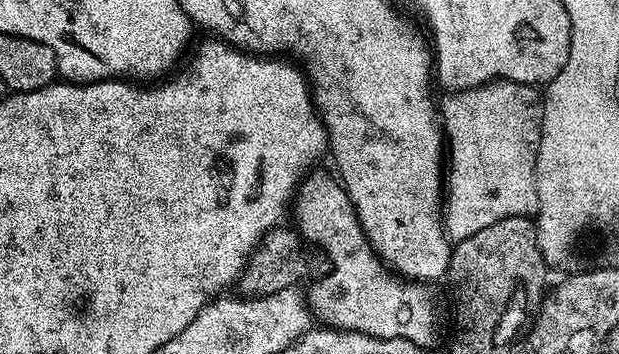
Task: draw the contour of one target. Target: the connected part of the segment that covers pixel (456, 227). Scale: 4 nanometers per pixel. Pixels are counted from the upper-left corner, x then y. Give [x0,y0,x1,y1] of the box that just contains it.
[442,80,544,243]

